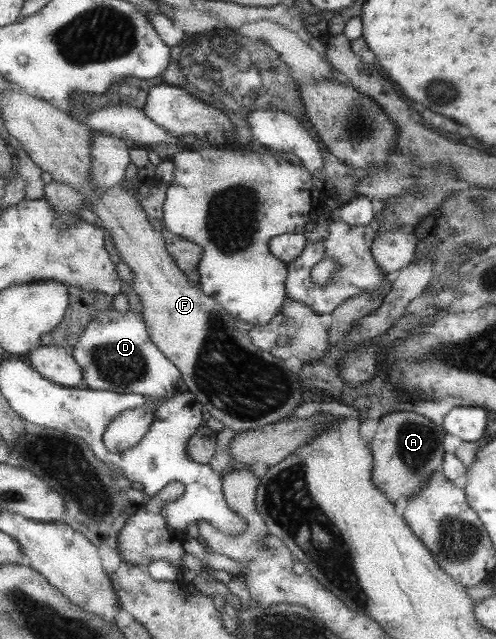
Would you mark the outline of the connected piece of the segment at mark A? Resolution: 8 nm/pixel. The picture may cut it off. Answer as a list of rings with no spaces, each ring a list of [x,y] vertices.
[[[391,411],[378,419],[378,427],[371,441],[371,454],[374,454],[374,466],[371,467],[371,482],[375,483],[379,492],[386,494],[386,497],[395,502],[399,496],[405,496],[406,500],[421,490],[429,476],[441,466],[443,462],[443,436],[446,431],[442,425],[434,424],[422,415],[413,411]]]

